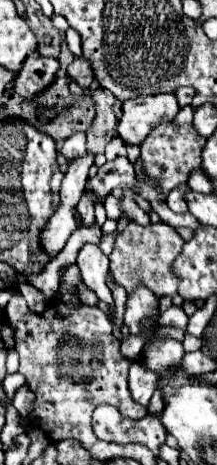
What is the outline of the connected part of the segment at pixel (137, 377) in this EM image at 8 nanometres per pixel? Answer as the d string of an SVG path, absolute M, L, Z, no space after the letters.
M133 363L129 367L129 391L137 403L147 407L155 391L155 385L157 385L157 375L153 371L143 369L139 363Z

